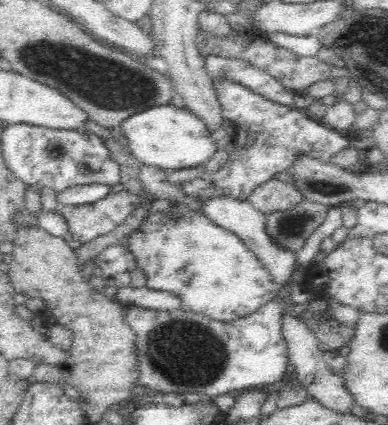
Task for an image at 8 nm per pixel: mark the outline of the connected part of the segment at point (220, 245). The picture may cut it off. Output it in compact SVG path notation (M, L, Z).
M169 205L166 210L151 213L130 235L129 247L137 266L145 272L146 286L175 294L184 309L199 311L215 321L229 322L246 317L276 299L276 287L261 260L237 235L214 224L204 213L189 211L183 205Z

